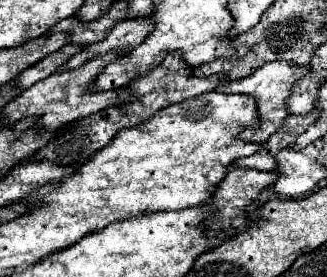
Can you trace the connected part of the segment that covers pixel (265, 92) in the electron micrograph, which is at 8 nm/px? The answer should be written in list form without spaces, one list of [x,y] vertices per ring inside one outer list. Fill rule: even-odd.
[[[273,61],[273,63],[263,65],[261,69],[257,69],[253,75],[249,75],[245,79],[235,79],[235,81],[229,81],[229,83],[217,87],[217,91],[221,91],[221,93],[243,93],[243,95],[251,95],[257,99],[257,107],[259,107],[259,115],[261,115],[261,127],[259,129],[243,129],[243,133],[239,137],[245,141],[265,143],[267,137],[271,137],[271,133],[279,131],[283,121],[289,117],[285,105],[287,105],[287,97],[291,95],[291,89],[309,71],[311,71],[309,67],[291,65],[289,61]]]

